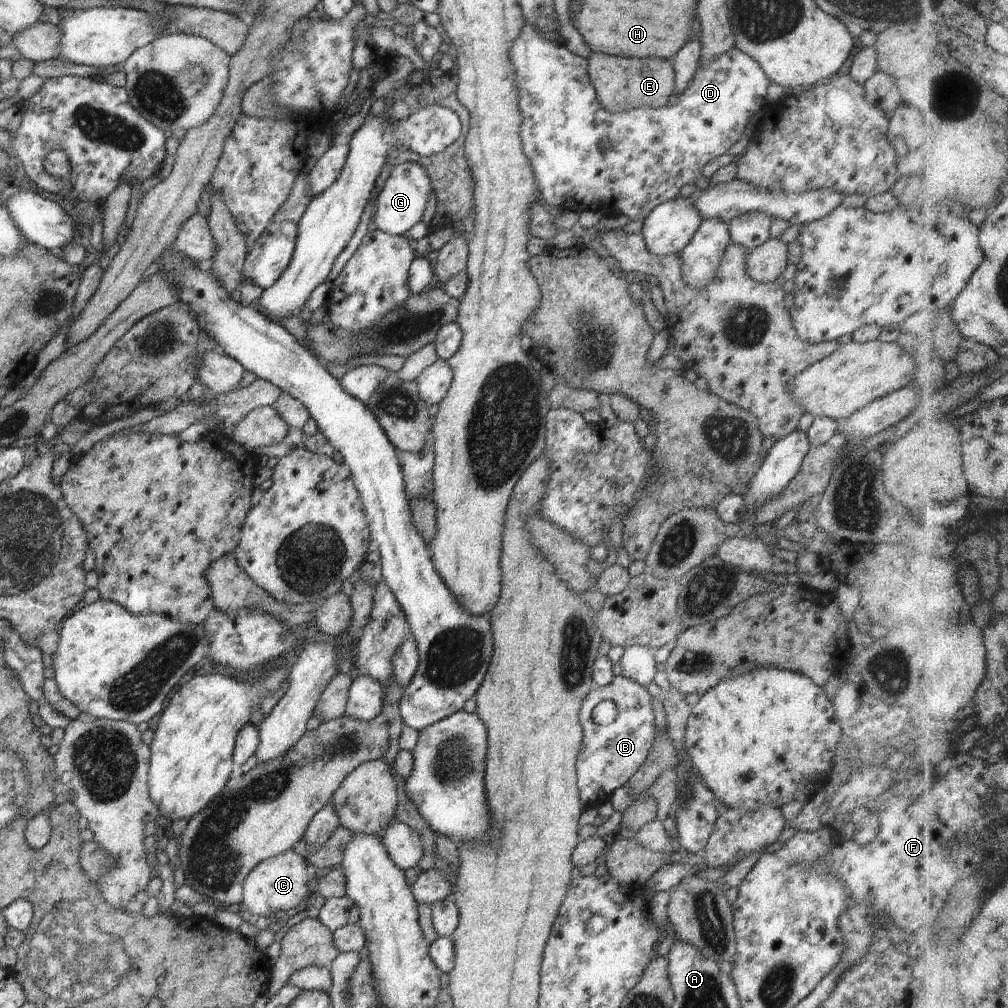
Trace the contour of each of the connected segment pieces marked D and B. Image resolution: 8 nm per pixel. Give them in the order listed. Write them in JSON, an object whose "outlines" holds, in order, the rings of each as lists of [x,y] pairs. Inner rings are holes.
{"outlines":[[[[525,22],[520,36],[513,41],[510,49],[511,63],[513,64],[515,75],[517,78],[517,93],[519,94],[519,109],[521,112],[522,122],[519,132],[522,148],[532,170],[537,178],[537,185],[542,192],[542,198],[551,205],[554,210],[557,208],[564,208],[571,206],[576,211],[585,211],[592,206],[598,204],[598,210],[604,216],[618,216],[624,214],[631,219],[644,220],[653,208],[656,208],[660,203],[674,199],[678,190],[684,184],[695,184],[695,179],[699,174],[702,174],[702,168],[712,160],[718,158],[722,154],[726,154],[730,147],[741,140],[744,129],[748,124],[750,118],[766,104],[766,91],[771,84],[771,80],[766,76],[766,73],[760,68],[760,65],[747,54],[744,54],[736,46],[732,47],[726,54],[720,55],[715,61],[700,65],[694,73],[693,79],[690,80],[688,88],[676,98],[674,104],[669,104],[659,109],[650,107],[640,107],[622,113],[612,114],[605,108],[601,107],[594,87],[590,82],[587,74],[587,60],[583,57],[576,56],[566,49],[562,37],[559,35],[558,41],[551,39],[544,39],[534,27],[531,27]],[[601,140],[610,140],[611,148],[606,153],[603,153],[598,147]]],[[[615,675],[614,680],[607,685],[592,689],[585,697],[580,710],[580,724],[583,726],[583,747],[577,756],[575,764],[577,770],[577,781],[579,797],[584,809],[589,807],[598,808],[602,803],[610,800],[611,794],[620,787],[624,787],[630,777],[643,765],[649,750],[658,735],[654,725],[654,714],[652,713],[652,697],[648,689],[632,679],[625,676]],[[611,700],[617,708],[616,720],[610,726],[598,726],[592,722],[592,710],[598,702]]]]}

